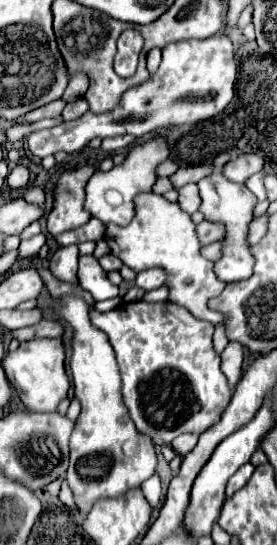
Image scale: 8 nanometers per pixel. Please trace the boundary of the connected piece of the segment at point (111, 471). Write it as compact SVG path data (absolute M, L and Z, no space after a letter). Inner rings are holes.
M63 294L59 298L49 298L49 310L59 320L63 320L69 328L73 328L73 336L71 336L73 354L71 354L69 366L71 366L71 376L73 376L73 386L75 386L75 398L81 402L81 414L77 420L77 428L71 434L71 464L67 470L67 484L73 490L79 512L87 514L89 508L97 500L123 496L127 490L139 488L143 480L151 478L157 468L157 454L155 454L155 448L153 448L153 442L149 440L149 436L137 432L137 428L135 428L133 420L129 418L129 412L121 400L121 376L119 376L115 352L113 352L113 346L109 344L109 338L105 336L105 332L101 332L99 328L93 328L93 322L89 320L91 304L87 304L81 296ZM127 440L129 440L129 450L123 448Z

